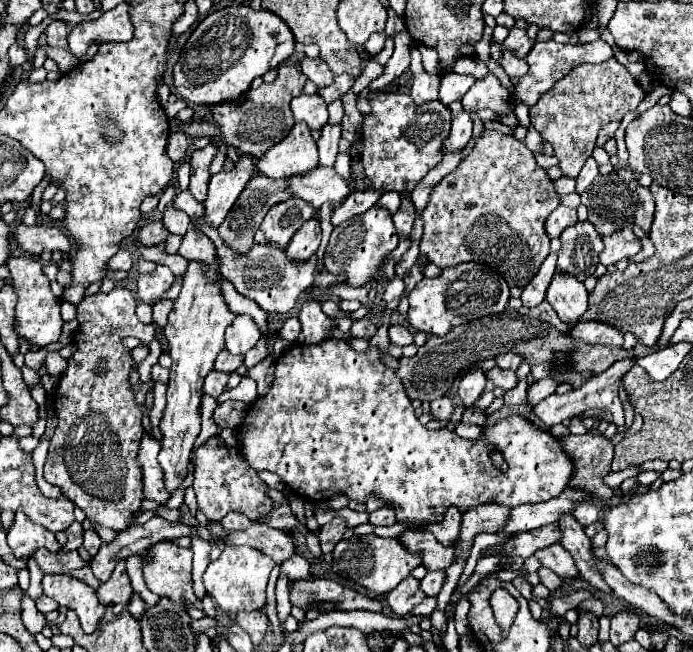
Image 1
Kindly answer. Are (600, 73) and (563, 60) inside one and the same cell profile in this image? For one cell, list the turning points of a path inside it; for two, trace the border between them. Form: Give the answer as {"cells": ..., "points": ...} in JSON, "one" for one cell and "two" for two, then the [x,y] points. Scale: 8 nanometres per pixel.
{"cells":"two","points":[[533,106],[547,90],[550,90],[555,85],[555,82],[561,80],[563,76],[567,76],[575,66],[586,63],[602,64],[614,58]]}

